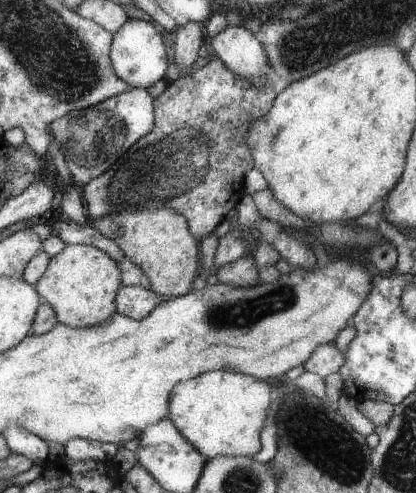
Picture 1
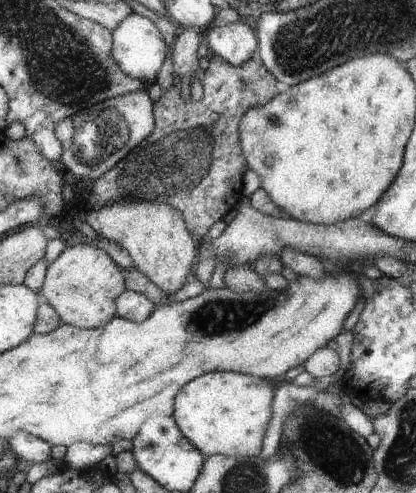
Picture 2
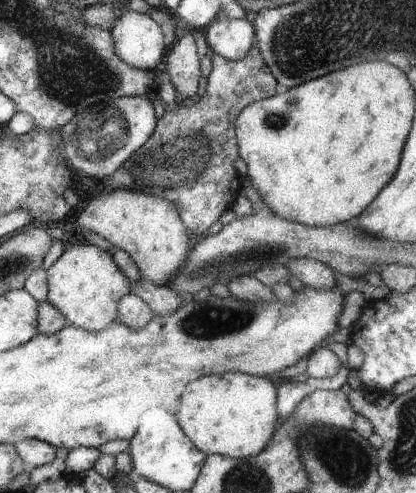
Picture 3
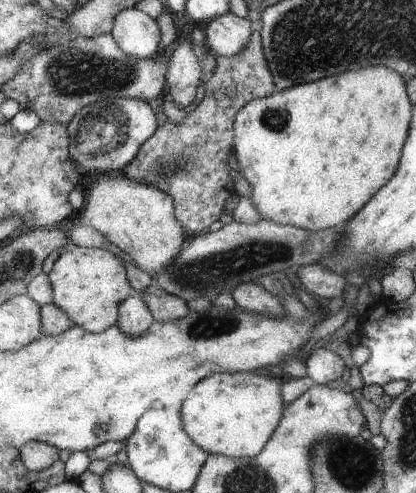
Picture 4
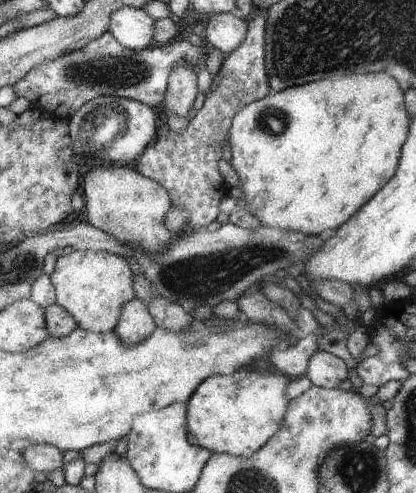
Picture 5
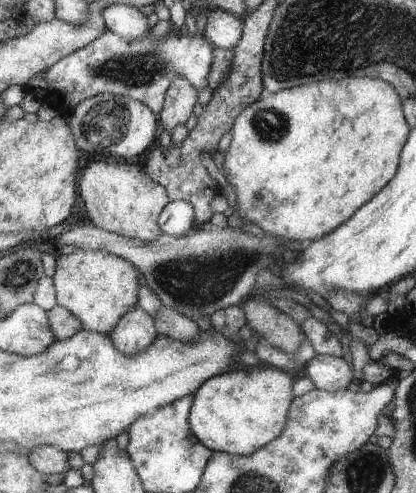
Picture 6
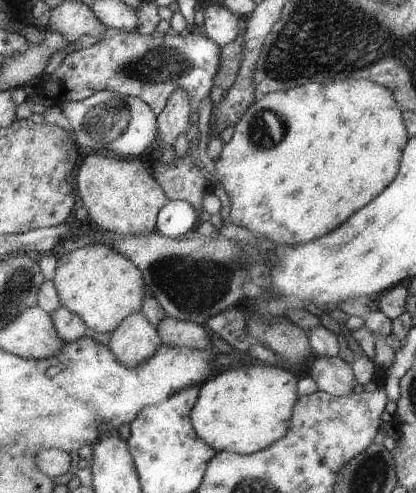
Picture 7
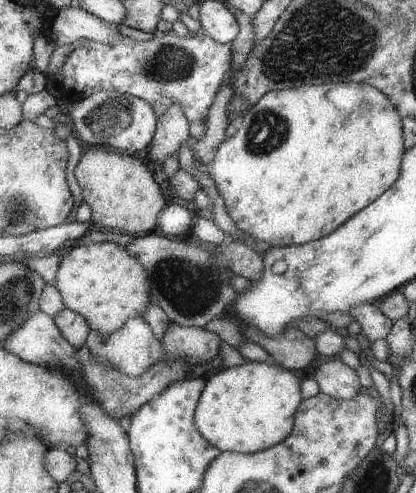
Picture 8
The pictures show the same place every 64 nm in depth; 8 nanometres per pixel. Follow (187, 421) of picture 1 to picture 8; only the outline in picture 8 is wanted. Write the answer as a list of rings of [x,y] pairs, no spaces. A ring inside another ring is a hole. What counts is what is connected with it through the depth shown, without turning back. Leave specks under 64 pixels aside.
[[[245,362],[237,368],[225,368],[207,378],[195,408],[195,426],[199,434],[221,452],[259,454],[283,442],[295,424],[295,412],[303,402],[295,374],[287,368],[259,362]]]

